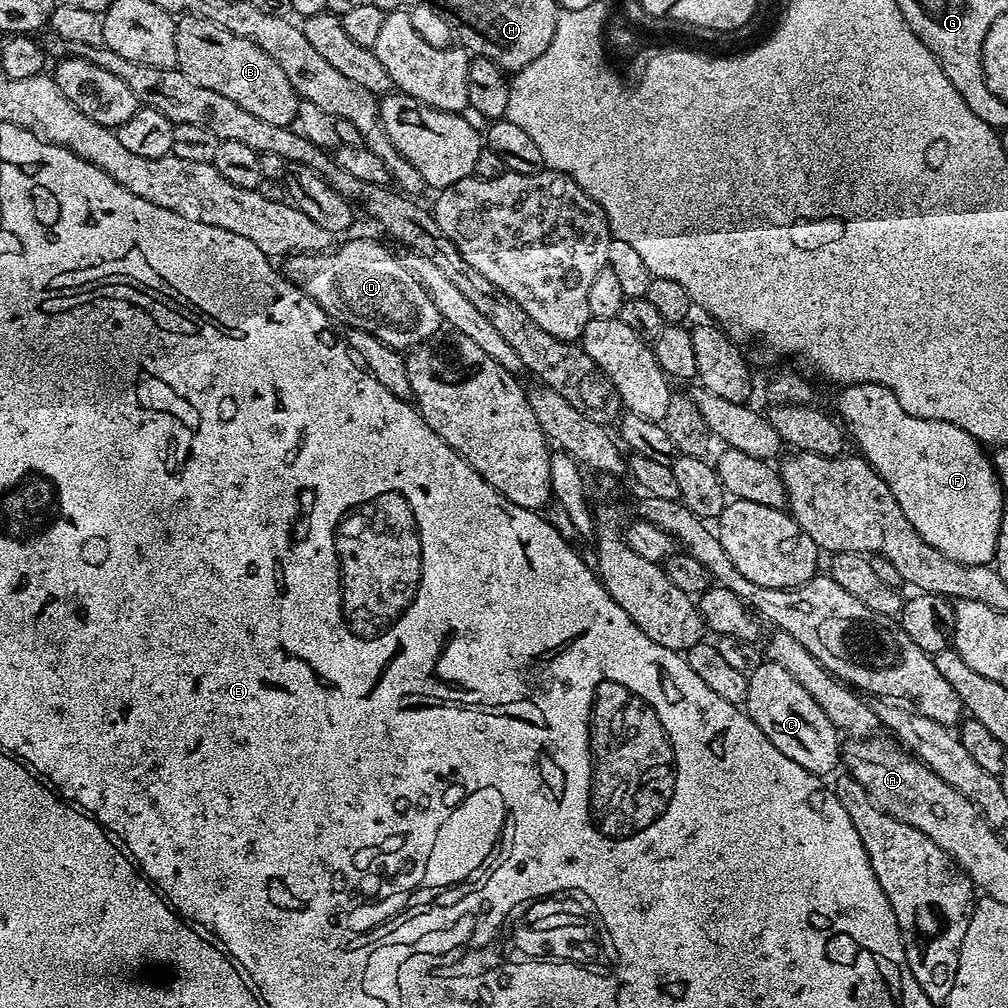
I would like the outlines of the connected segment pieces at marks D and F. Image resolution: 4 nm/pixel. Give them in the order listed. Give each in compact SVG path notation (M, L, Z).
M348 240L338 248L289 255L283 261L282 271L328 317L345 320L349 329L368 331L386 346L411 349L414 342L404 333L404 328L418 327L420 316L437 315L434 302L411 267L376 240Z
M849 384L841 387L839 392L835 409L839 419L850 433L855 447L856 444L860 447L857 448L859 455L880 475L882 482L890 486L890 494L894 494L906 522L922 542L934 546L934 550L956 564L991 565L996 559L998 526L1002 526L1002 514L1006 510L1006 492L1000 487L1000 477L996 475L985 445L950 422L914 418L914 414L906 414L906 410L898 406L898 398L894 398L892 391L881 384Z

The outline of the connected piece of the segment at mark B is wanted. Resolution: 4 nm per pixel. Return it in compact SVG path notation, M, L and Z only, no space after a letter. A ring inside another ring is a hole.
M184 14L176 20L176 67L182 74L186 74L186 78L190 78L190 82L198 82L198 86L206 86L209 90L215 90L217 94L238 102L242 110L255 114L265 122L274 122L274 126L295 125L301 99L294 86L290 86L290 78L286 78L282 66L278 66L278 62L274 62L274 58L270 58L266 50L238 34L230 34L230 30L218 26L218 22L210 18Z

